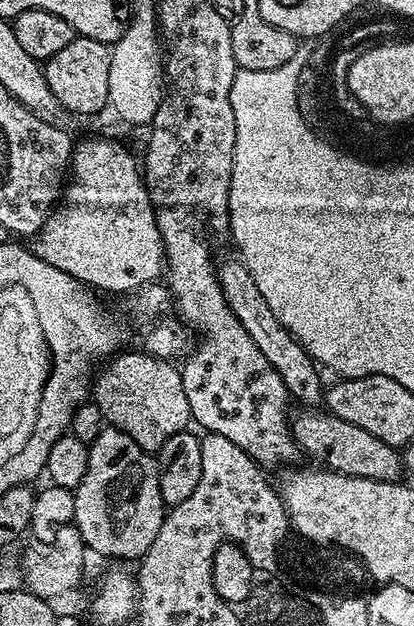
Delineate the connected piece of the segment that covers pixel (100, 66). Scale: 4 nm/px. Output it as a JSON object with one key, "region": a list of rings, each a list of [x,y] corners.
{"region":[[[75,37],[71,45],[59,49],[55,57],[44,60],[47,85],[51,85],[51,93],[55,93],[58,108],[65,110],[66,107],[77,115],[97,115],[109,107],[107,80],[111,74],[110,50],[110,44]]]}

